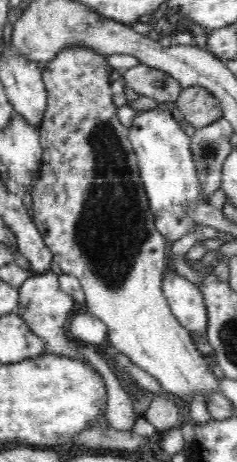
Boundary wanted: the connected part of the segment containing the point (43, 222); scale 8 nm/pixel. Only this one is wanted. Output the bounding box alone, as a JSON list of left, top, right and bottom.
[31,46,219,400]

